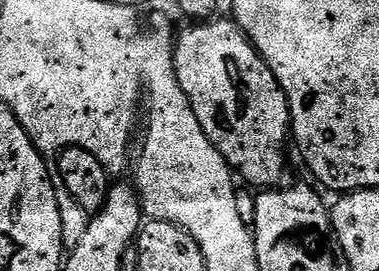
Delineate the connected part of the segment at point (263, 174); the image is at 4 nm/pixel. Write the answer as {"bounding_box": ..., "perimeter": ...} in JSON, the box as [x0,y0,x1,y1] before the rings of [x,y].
{"bounding_box":[175,18,290,189],"perimeter":[[[218,18],[193,22],[190,25],[193,27],[175,36],[176,76],[194,109],[194,117],[198,117],[198,125],[202,125],[206,137],[210,137],[214,149],[222,153],[233,172],[241,180],[245,179],[245,184],[256,189],[268,189],[281,182],[280,174],[284,171],[284,142],[290,139],[286,93],[239,25],[231,18]]]}

